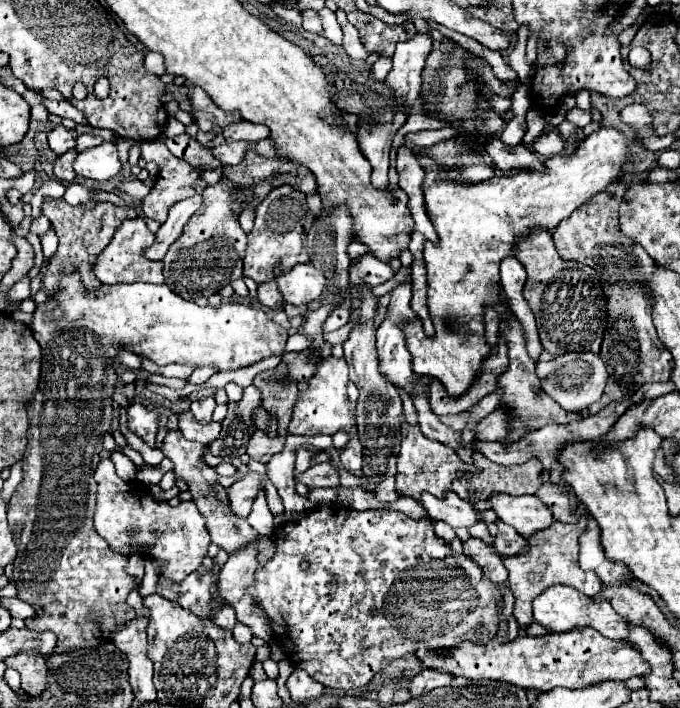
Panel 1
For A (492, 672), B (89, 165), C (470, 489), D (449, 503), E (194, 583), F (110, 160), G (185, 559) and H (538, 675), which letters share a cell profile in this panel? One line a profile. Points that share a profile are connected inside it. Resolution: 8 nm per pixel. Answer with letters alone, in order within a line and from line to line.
A H
B F
C
D
E
G

